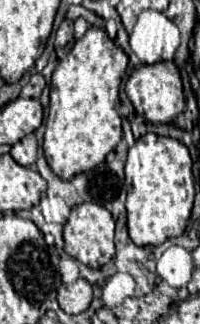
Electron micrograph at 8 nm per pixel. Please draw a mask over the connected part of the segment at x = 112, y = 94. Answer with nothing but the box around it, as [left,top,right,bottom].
[43,27,127,181]

